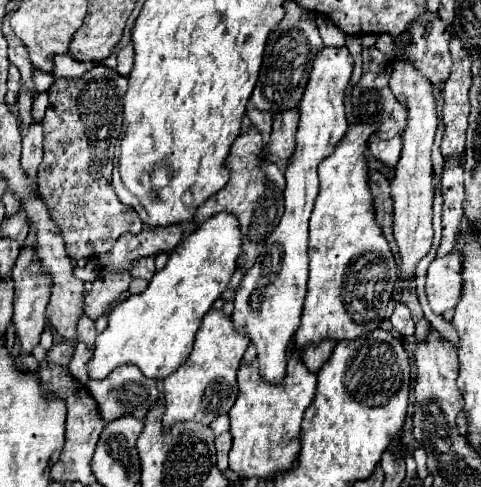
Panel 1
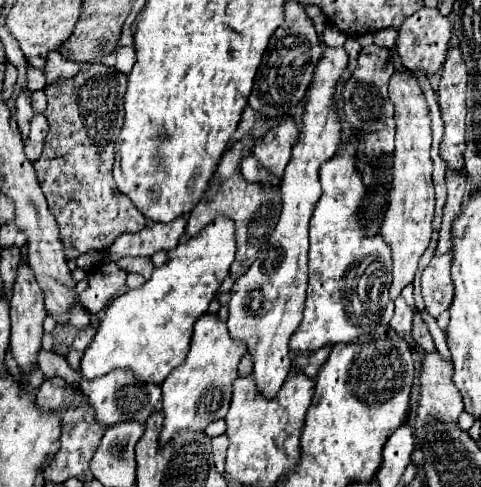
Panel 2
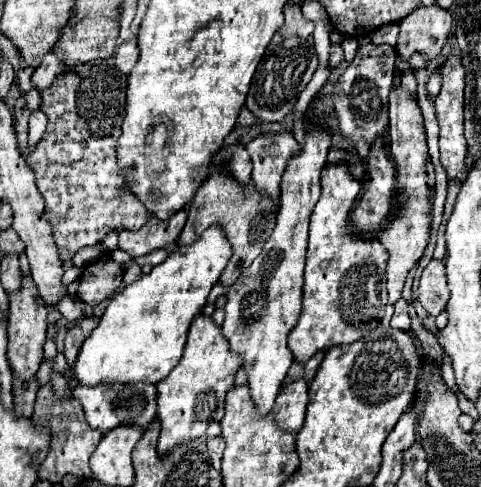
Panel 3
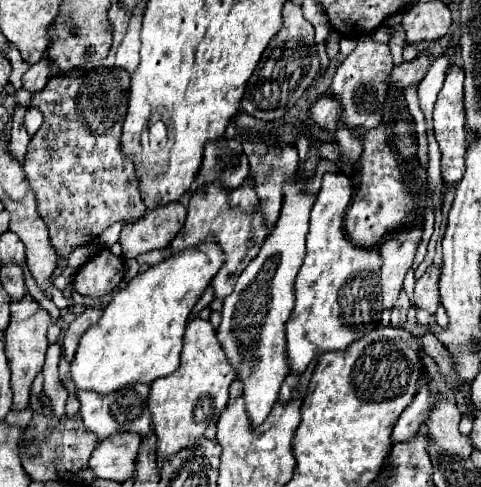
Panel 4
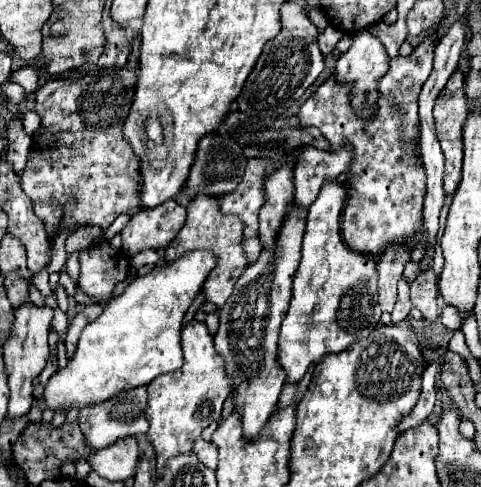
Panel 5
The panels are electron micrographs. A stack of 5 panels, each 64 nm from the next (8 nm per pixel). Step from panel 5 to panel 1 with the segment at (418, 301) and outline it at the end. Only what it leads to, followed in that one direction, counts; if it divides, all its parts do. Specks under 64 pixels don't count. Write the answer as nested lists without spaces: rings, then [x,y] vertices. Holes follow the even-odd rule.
[[[450,252],[442,258],[434,258],[426,272],[426,296],[434,314],[444,314],[460,300],[462,278],[458,252]]]

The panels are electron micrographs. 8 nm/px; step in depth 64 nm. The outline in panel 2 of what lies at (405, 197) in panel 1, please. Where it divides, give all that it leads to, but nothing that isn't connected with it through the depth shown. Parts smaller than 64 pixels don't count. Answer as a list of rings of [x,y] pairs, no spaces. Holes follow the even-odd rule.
[[[384,28],[384,30],[374,34],[374,44],[376,46],[388,46],[388,48],[392,48],[394,42],[396,42],[396,30],[394,28]],[[396,72],[388,86],[390,102],[394,106],[396,136],[394,136],[394,168],[388,194],[388,208],[380,226],[380,236],[392,250],[392,286],[390,300],[396,300],[406,284],[414,280],[420,256],[432,238],[434,216],[434,184],[432,184],[432,160],[430,160],[430,118],[428,106],[422,98],[422,90],[414,74]]]

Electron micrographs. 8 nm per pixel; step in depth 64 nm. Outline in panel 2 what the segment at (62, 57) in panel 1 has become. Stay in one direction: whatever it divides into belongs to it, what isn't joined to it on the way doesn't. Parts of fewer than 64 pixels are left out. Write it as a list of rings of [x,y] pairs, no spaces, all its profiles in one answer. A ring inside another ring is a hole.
[[[50,52],[48,58],[46,58],[46,64],[42,68],[44,76],[46,76],[46,84],[52,84],[56,82],[60,76],[66,78],[66,76],[74,76],[80,72],[80,64],[74,64],[74,62],[68,62],[64,60],[58,52]]]

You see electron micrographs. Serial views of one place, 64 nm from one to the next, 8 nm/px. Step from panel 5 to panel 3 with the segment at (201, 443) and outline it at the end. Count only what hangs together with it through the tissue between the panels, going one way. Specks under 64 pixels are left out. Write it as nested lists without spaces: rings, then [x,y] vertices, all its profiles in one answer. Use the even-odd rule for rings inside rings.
[[[218,436],[218,438],[208,438],[206,440],[206,446],[208,446],[208,454],[212,458],[212,466],[216,470],[220,470],[220,460],[222,460],[222,452],[225,450],[225,442]]]

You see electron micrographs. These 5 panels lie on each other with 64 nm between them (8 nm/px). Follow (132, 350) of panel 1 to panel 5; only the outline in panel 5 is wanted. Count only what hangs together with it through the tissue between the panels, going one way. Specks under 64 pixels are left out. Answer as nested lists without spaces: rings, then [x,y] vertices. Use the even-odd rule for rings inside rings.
[[[188,252],[174,264],[166,264],[156,268],[154,272],[146,276],[138,276],[120,296],[112,298],[104,306],[104,312],[82,330],[78,348],[74,356],[68,360],[68,366],[52,374],[48,384],[44,386],[44,400],[48,408],[54,412],[68,412],[72,408],[82,410],[96,404],[102,404],[104,400],[138,386],[148,386],[156,376],[174,372],[182,366],[182,348],[180,348],[180,332],[182,332],[182,320],[186,310],[190,308],[192,300],[202,290],[202,284],[208,276],[208,272],[214,268],[216,258],[210,252]]]

